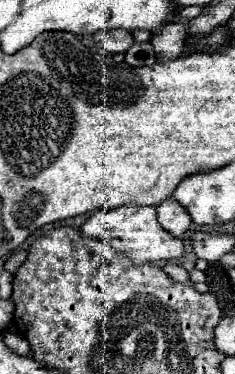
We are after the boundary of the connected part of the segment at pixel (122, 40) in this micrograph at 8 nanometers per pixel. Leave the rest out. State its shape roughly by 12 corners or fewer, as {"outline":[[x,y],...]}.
{"outline":[[100,30],[94,40],[112,54],[126,52],[134,38],[128,30]]}

